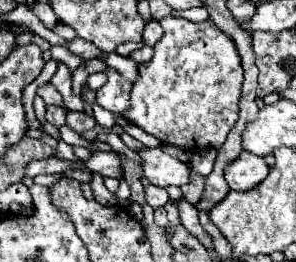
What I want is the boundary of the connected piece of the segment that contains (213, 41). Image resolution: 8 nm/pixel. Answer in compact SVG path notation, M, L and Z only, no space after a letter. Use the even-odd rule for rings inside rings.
M165 17L159 23L165 35L155 43L153 57L137 65L139 77L133 83L131 103L123 117L153 135L161 145L219 149L239 117L243 69L235 41L209 19L193 23Z

